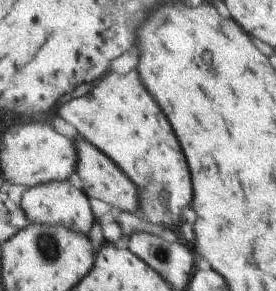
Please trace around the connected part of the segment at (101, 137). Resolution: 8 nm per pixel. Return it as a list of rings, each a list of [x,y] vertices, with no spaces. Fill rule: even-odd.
[[[136,70],[124,74],[110,72],[94,90],[83,97],[73,96],[69,102],[58,106],[57,112],[65,123],[72,124],[80,136],[106,153],[135,182],[141,201],[137,210],[139,217],[174,230],[174,226],[182,220],[184,210],[192,202],[192,174],[170,120],[140,82],[140,74]]]

